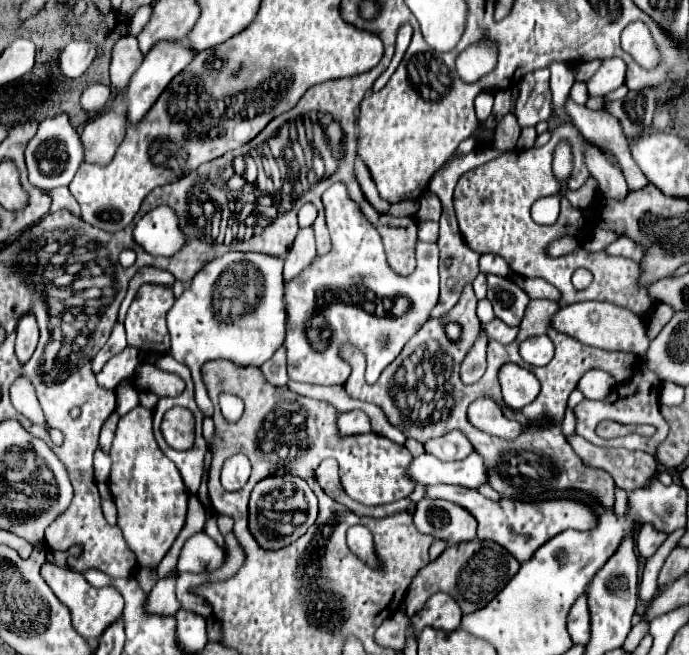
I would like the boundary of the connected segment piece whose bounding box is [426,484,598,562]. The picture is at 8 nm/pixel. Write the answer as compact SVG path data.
M434 486L428 488L426 496L430 498L444 498L450 500L462 508L466 508L476 520L478 520L478 540L494 540L500 546L504 546L518 562L526 562L544 542L554 538L556 534L574 528L574 530L590 530L594 524L598 524L598 512L574 498L552 498L542 502L520 502L514 498L500 498L498 502L492 502L478 494L478 490L470 488L458 488L458 486Z

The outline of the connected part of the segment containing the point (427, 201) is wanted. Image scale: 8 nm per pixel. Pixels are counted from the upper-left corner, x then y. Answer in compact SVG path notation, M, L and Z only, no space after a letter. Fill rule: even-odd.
M426 190L420 198L422 198L422 202L420 202L420 210L418 210L418 220L434 220L434 222L438 222L440 212L442 212L442 204L440 204L438 196Z

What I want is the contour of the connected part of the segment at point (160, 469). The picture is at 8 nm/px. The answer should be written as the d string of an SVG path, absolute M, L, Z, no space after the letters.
M138 404L120 418L110 458L112 474L108 486L118 508L118 526L122 528L128 548L136 554L138 564L142 568L152 568L164 558L180 534L188 508L188 492L182 484L182 476L154 440L152 410Z

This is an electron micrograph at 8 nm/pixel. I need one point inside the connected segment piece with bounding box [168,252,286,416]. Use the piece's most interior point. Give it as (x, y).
(234, 308)

